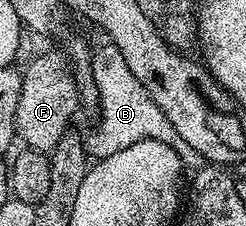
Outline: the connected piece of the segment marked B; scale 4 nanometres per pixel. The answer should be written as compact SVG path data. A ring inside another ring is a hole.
M104 42L100 49L97 47L93 51L92 73L98 86L100 125L93 130L92 137L90 135L87 137L86 147L89 157L105 160L110 154L118 154L118 150L126 150L126 146L134 146L134 142L157 140L166 142L166 146L170 146L174 154L178 154L180 163L185 169L199 170L205 167L206 161L202 158L202 154L198 154L198 150L194 150L194 146L189 146L182 139L182 134L178 134L178 130L170 126L170 118L166 118L166 114L158 110L158 102L154 102L154 98L150 98L142 82L138 82L138 78L130 74L126 58L122 58L120 51L111 42Z

